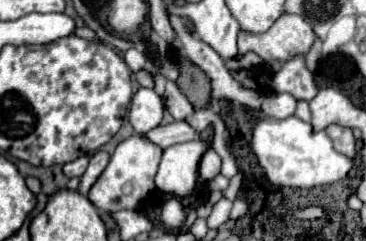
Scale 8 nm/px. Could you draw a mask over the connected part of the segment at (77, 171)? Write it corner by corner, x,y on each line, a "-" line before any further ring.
80,156
80,158
64,164
62,170
64,170
64,174
66,174
68,178
74,178
74,176
82,176
84,170
86,170
86,166
88,166
88,156

